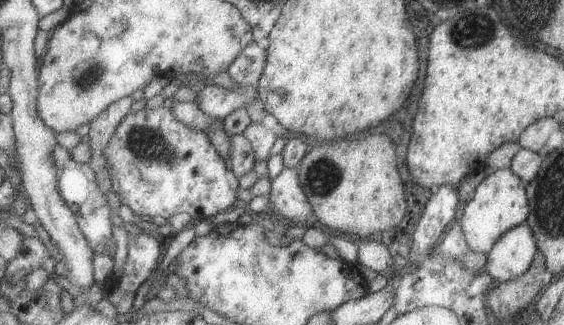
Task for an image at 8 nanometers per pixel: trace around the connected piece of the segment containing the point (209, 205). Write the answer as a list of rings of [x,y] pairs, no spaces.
[[[162,105],[130,113],[120,123],[120,127],[116,129],[116,137],[112,137],[112,145],[108,145],[108,169],[111,170],[113,191],[121,198],[122,203],[142,218],[151,219],[160,215],[167,220],[178,213],[187,213],[192,223],[198,223],[232,209],[236,201],[240,201],[236,197],[240,190],[239,177],[233,169],[228,169],[215,142],[204,131],[181,122],[172,108]]]

